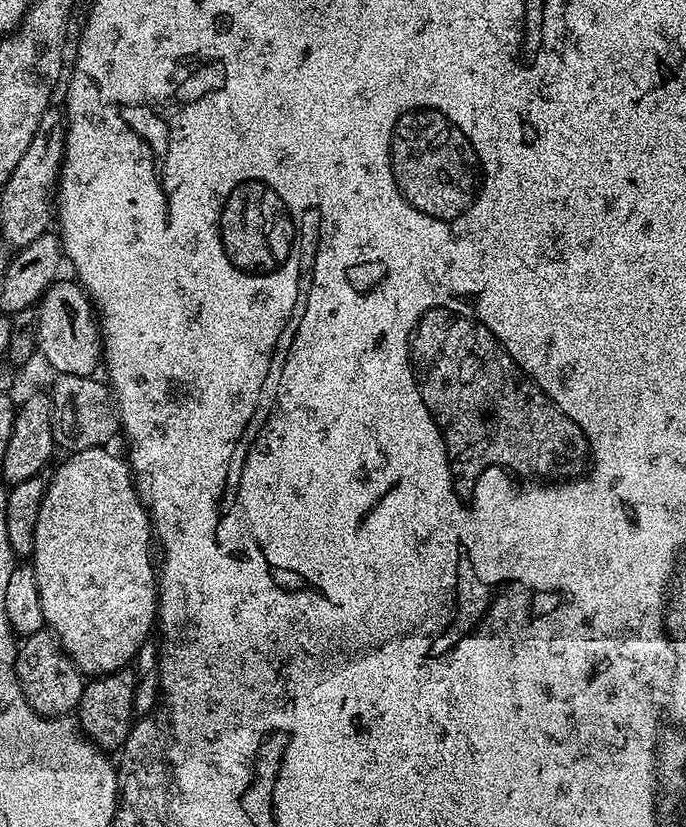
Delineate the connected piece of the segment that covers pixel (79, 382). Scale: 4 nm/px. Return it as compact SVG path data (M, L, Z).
M61 376L55 377L50 395L52 398L52 439L57 449L65 448L65 453L81 452L91 448L107 445L108 439L118 432L118 413L114 397L107 383L96 381L92 376Z

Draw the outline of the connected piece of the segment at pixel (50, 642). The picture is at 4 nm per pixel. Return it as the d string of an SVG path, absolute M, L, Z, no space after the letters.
M41 630L23 637L16 649L16 678L30 706L40 716L63 716L75 713L82 698L85 677L60 648L51 631Z

